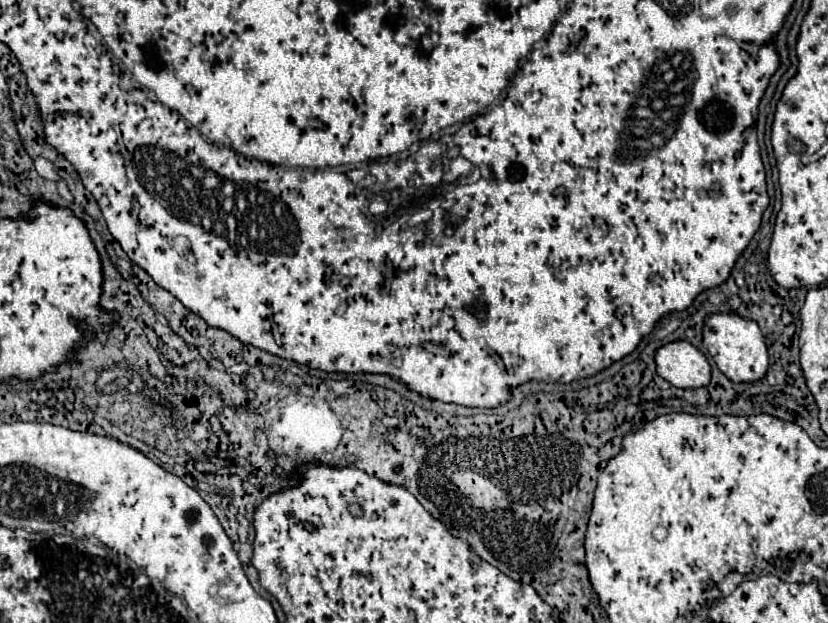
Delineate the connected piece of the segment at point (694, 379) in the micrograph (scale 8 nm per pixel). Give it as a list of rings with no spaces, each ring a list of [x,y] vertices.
[[[671,342],[655,352],[657,372],[675,388],[703,388],[711,380],[707,358],[689,342]]]

